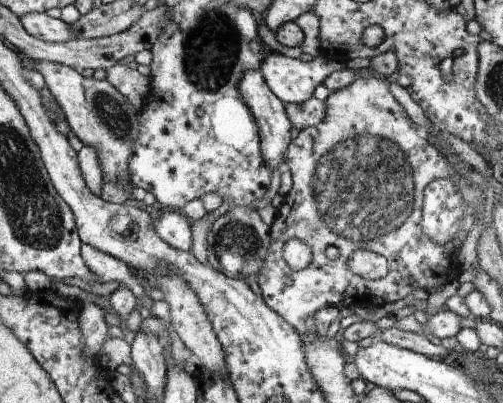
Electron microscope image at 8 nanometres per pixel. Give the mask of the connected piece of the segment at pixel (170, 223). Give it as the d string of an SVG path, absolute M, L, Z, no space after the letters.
M178 210L157 211L155 231L164 243L174 249L189 251L193 245L192 221Z

